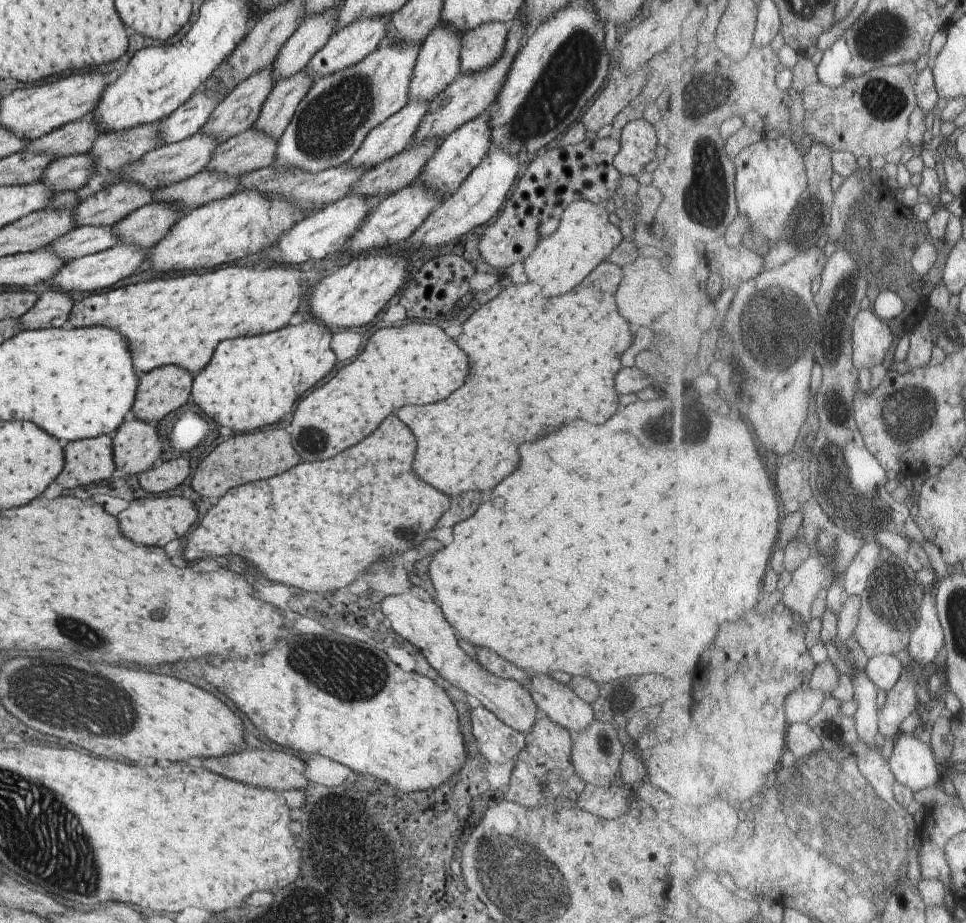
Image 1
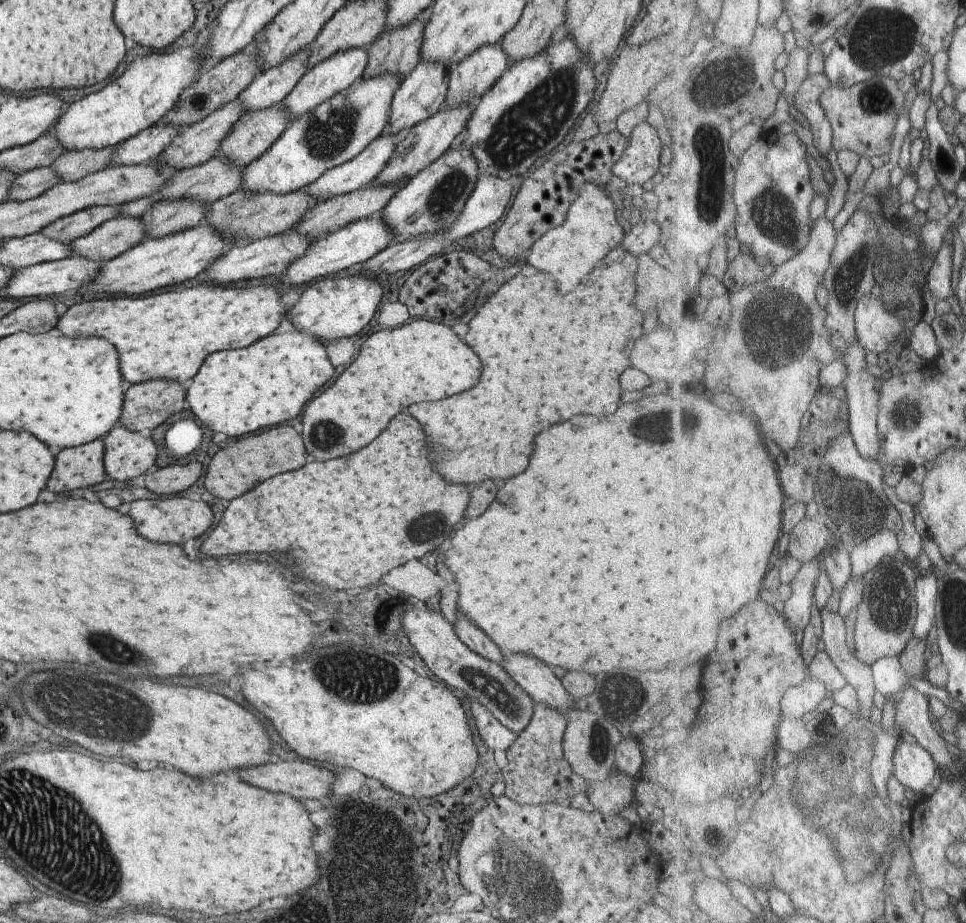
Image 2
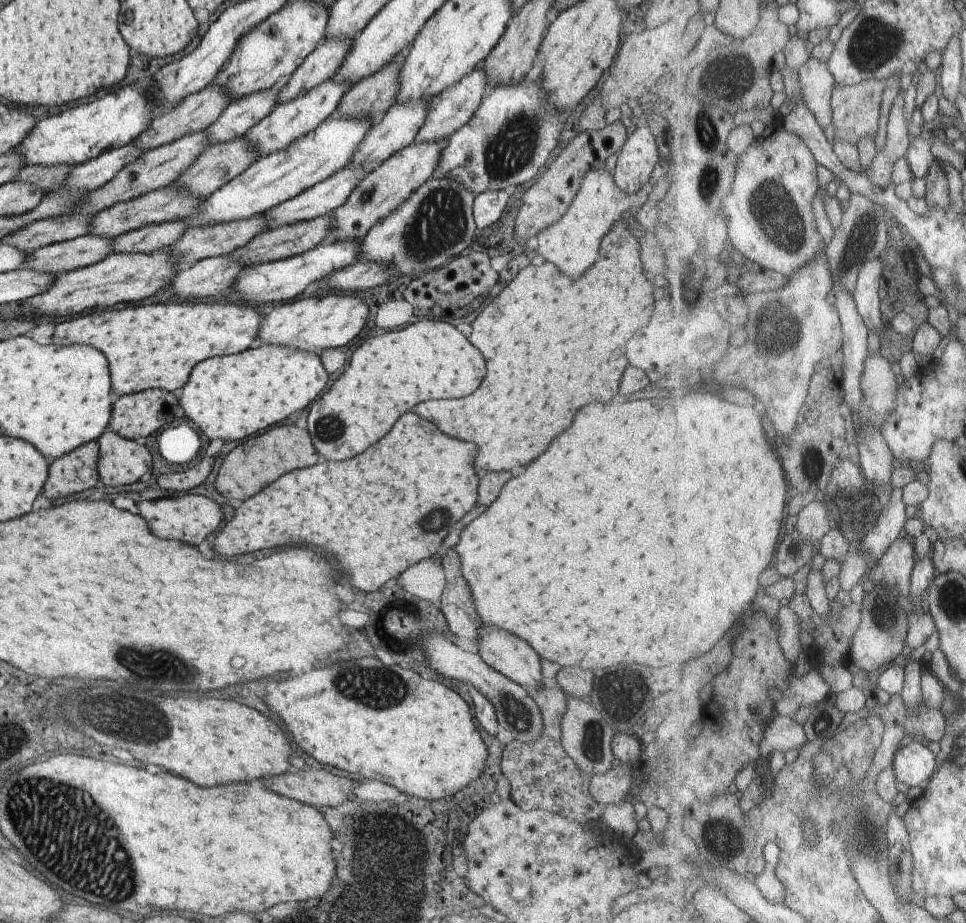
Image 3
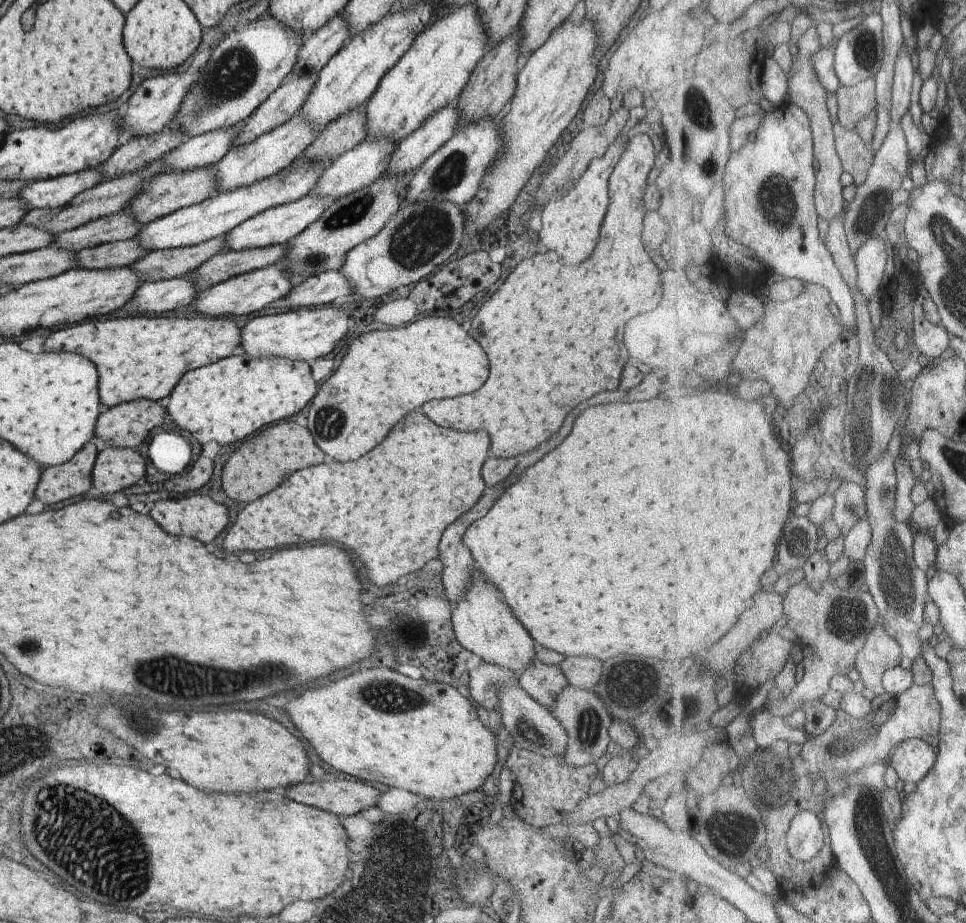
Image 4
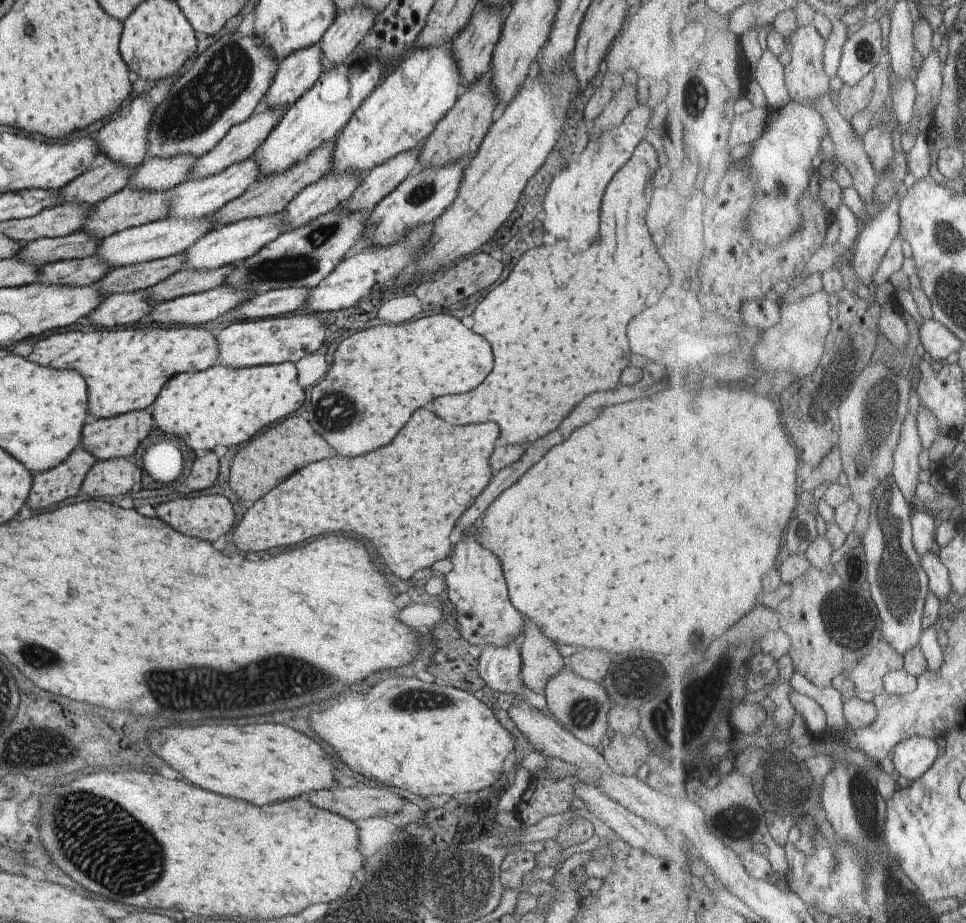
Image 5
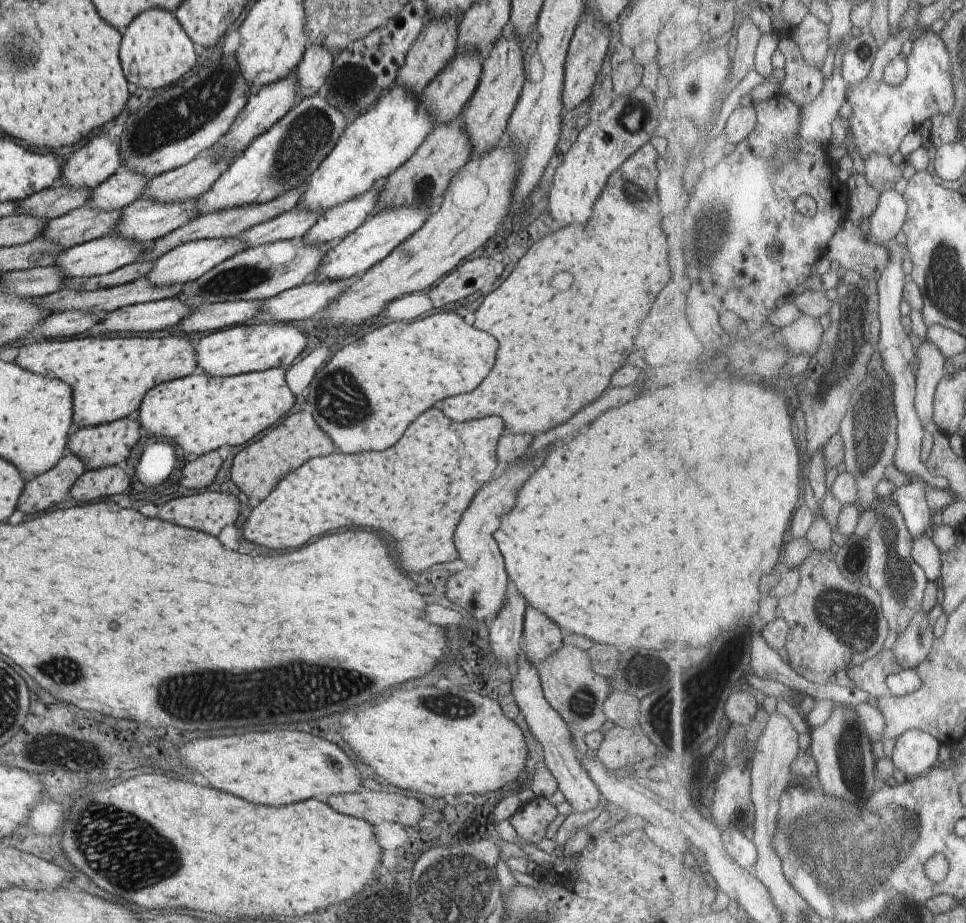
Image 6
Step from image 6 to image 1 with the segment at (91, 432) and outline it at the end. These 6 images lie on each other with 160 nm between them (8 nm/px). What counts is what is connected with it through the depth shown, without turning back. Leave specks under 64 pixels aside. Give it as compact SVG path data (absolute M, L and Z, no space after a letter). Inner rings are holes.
M165 365L143 373L137 381L130 416L154 425L165 414L181 408L189 400L192 378L175 365Z

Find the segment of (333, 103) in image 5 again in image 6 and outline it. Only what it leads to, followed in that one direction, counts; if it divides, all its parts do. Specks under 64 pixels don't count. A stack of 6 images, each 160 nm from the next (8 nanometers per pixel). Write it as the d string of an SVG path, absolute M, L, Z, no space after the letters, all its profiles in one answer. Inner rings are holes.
M313 94L299 99L294 106L266 132L257 136L245 151L231 161L207 192L197 198L197 215L219 212L235 206L260 204L307 182L317 166L337 143L348 124L341 110L335 110L325 98Z

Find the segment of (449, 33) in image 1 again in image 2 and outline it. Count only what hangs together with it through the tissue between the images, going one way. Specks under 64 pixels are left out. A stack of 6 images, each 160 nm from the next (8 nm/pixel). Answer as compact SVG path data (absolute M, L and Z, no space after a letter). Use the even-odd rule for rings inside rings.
M418 62L415 68L406 74L393 93L384 133L397 134L403 128L428 119L440 110L448 85L448 71L441 63Z

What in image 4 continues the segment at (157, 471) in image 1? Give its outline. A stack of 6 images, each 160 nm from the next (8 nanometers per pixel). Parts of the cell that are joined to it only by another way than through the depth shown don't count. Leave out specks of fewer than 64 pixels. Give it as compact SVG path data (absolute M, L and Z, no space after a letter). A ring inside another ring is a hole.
M286 419L285 422L257 431L255 436L243 441L230 454L221 472L222 489L227 497L245 505L273 490L296 470L318 465L326 460L323 452L315 446L309 430ZM199 455L193 464L189 466L187 472L178 474L173 480L165 482L165 490L171 492L171 494L181 495L183 495L183 492L195 492L203 484L207 484L212 467L212 460Z

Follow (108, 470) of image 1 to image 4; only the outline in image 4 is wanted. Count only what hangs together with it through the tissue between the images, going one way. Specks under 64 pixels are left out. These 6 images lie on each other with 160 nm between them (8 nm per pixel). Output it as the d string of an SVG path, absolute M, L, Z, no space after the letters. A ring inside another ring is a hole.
M88 440L67 462L41 468L34 496L45 506L71 496L85 494L91 488L90 472L97 452Z

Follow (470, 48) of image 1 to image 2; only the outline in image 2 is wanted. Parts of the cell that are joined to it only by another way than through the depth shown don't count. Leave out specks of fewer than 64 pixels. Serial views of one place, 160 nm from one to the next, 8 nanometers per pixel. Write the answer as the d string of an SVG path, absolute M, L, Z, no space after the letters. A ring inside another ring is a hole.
M499 42L474 50L468 57L458 62L448 71L448 85L445 96L440 106L441 109L457 109L460 106L475 106L477 100L485 94L491 85L506 71L509 62L502 53Z

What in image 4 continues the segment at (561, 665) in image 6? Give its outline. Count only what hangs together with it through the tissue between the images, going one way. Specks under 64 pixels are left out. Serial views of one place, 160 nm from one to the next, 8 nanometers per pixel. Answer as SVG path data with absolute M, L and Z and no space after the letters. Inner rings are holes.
M566 684L554 698L551 713L565 729L568 736L564 759L574 767L597 764L597 759L610 751L611 740L608 731L613 725L611 715L605 710L603 701L590 689Z

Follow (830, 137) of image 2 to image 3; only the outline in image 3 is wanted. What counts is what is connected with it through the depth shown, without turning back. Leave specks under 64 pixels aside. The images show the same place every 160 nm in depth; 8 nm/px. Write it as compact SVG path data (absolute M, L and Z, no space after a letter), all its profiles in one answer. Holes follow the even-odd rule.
M815 55L800 66L800 75L804 93L813 112L822 122L824 128L834 122L833 95L839 86L834 72L827 61L822 61Z

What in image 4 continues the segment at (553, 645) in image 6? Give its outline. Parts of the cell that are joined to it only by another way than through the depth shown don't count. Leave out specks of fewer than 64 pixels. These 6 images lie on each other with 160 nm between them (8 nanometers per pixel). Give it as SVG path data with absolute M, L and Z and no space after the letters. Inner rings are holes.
M535 658L516 677L517 686L525 690L535 702L549 710L556 694L567 684L559 664L545 664Z

